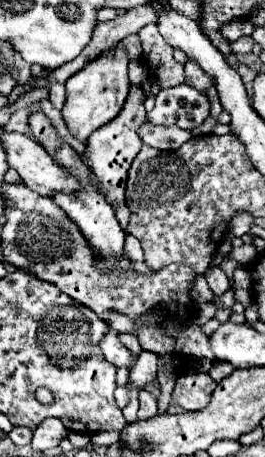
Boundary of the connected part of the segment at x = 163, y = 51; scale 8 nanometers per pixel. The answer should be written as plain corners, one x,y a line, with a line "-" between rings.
145,25
139,29
141,45
143,45
143,59
149,67
149,71
155,73
155,79
161,83
161,87
173,87
181,85
185,81
183,65
175,63
173,59
173,47
165,43
165,39
159,35
157,25

